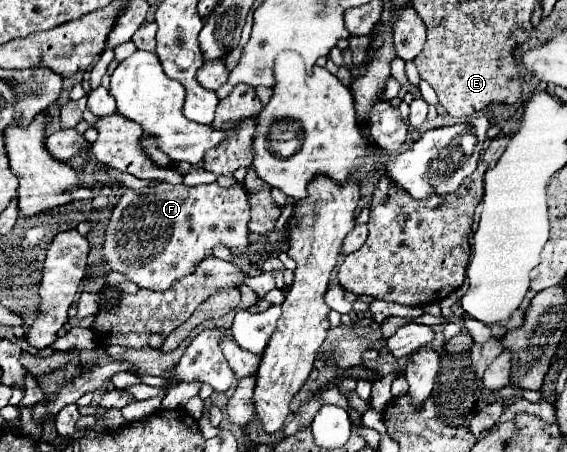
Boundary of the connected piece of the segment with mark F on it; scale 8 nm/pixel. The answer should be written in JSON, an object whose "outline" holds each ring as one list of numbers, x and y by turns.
{"outline":[[157,183,143,189,127,189,121,195,117,207,111,213,105,231,103,243,103,257,111,265,113,271,125,275,129,281,139,285,141,289,151,291,165,291,173,285,173,281,181,279,183,275,193,273,197,263,205,257,213,255,213,247,217,243,227,243,231,251,245,251,249,245,249,203,243,187,235,183,231,189,213,185,171,185,171,183]]}

